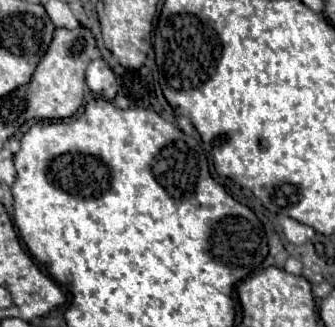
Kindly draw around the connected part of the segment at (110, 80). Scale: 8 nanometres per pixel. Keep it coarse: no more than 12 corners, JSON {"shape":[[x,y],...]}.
{"shape":[[103,59],[89,63],[85,79],[99,97],[113,101],[117,77]]}

